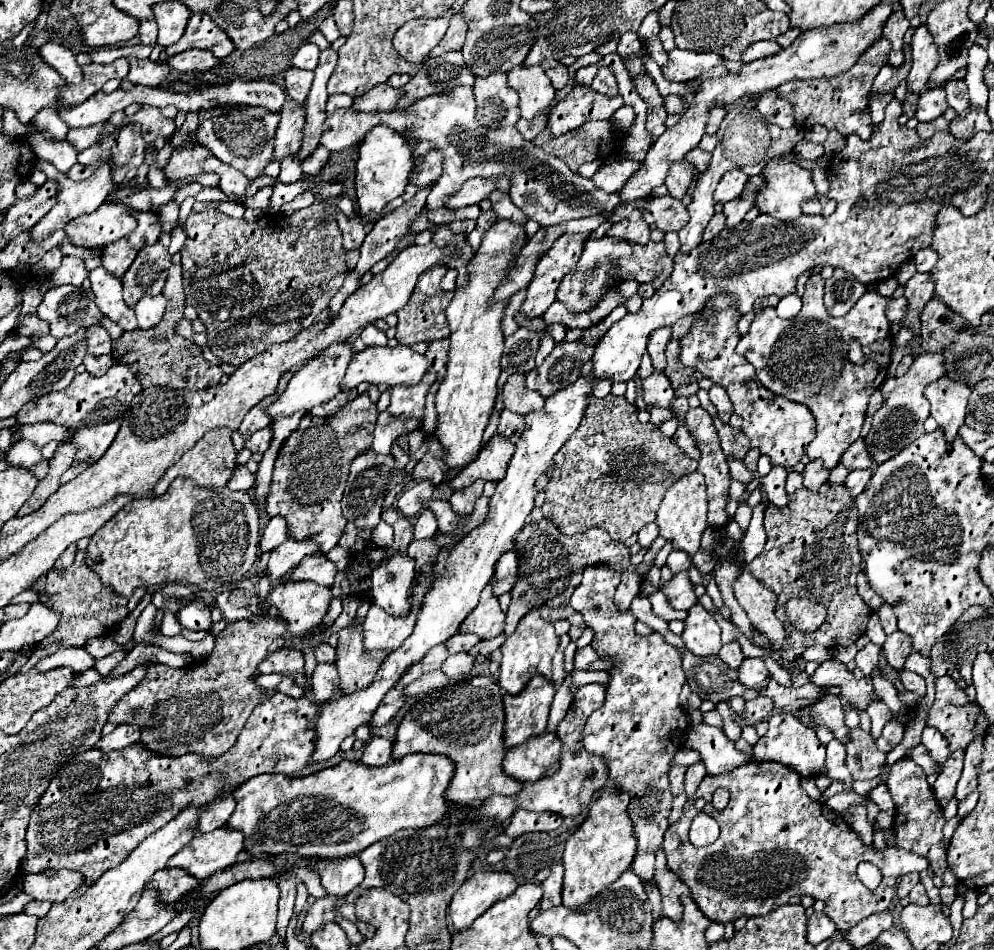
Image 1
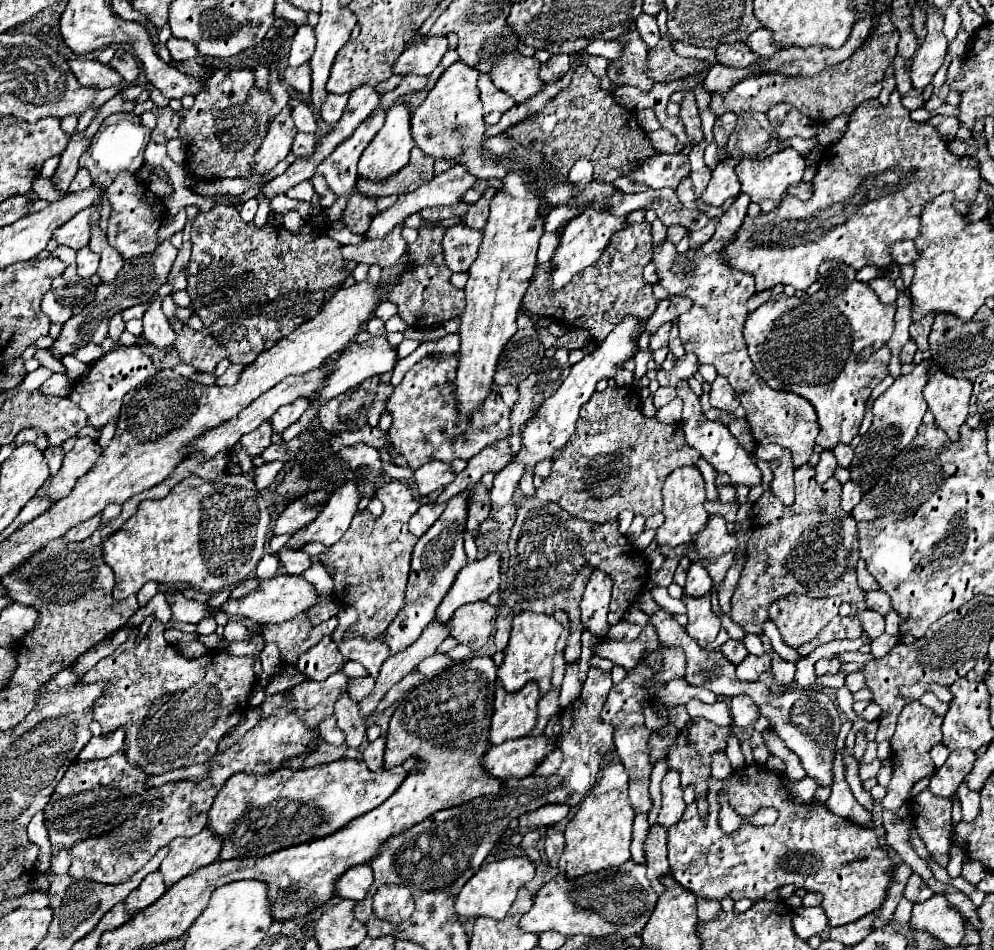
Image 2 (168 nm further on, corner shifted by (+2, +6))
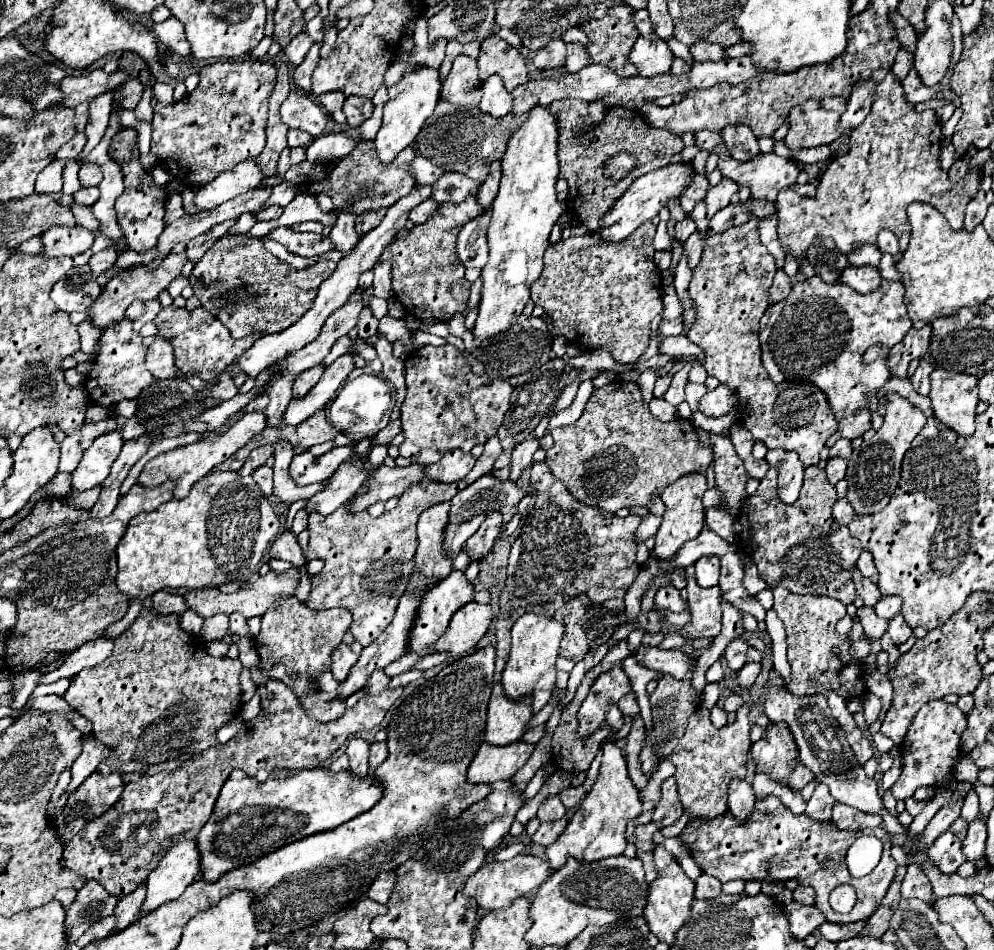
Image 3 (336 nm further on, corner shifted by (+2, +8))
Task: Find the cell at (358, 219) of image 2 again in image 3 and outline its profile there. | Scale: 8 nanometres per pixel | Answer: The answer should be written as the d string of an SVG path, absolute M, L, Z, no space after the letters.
M382 208L379 209L379 211L369 211L369 213L361 213L361 215L357 215L355 221L355 229L357 229L357 233L363 235L363 233L371 231L373 225L377 225L377 223L381 222L386 211L386 209Z

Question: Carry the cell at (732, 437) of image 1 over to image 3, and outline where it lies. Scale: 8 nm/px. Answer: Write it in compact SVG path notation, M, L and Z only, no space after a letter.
M689 383L689 385L687 385L687 389L685 389L685 401L689 403L691 411L697 411L699 399L705 395L705 391L707 391L707 387L705 387L705 385L693 385L693 383Z

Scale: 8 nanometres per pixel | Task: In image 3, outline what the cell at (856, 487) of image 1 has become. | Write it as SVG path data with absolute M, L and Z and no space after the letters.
M845 497L843 499L839 499L835 505L833 505L833 517L835 517L835 521L837 523L841 523L841 525L849 525L849 521L853 519L853 507L849 505L849 501L845 501Z

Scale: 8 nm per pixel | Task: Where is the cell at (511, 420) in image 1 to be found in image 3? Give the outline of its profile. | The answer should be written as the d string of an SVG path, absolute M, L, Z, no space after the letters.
M425 345L413 353L409 353L405 361L405 383L407 383L407 395L401 403L401 431L405 435L405 441L399 445L399 455L411 459L413 463L437 463L447 451L461 449L469 453L475 445L485 443L489 437L497 433L497 429L503 423L503 417L507 409L511 407L511 385L505 385L501 379L482 376L484 383L471 385L471 366L466 358L457 351L453 345Z

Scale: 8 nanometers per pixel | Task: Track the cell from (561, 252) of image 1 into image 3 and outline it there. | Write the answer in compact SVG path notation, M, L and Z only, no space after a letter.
M679 161L679 163L669 163L667 167L661 167L657 171L651 171L647 175L637 177L631 183L631 187L603 215L603 219L599 221L599 229L595 231L595 235L599 235L603 243L619 243L619 241L627 239L639 225L643 225L645 221L653 219L665 207L665 201L669 197L679 197L681 191L691 183L689 179L691 179L693 173L695 171L693 171L691 163Z

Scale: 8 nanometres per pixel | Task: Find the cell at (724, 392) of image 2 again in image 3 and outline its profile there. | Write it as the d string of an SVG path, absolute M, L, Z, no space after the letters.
M719 385L717 389L705 393L699 401L699 411L709 417L721 417L737 407L737 391L729 385Z

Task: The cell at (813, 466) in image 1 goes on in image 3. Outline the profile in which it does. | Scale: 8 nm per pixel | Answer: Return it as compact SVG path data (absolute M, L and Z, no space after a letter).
M831 457L827 461L827 467L825 467L825 473L827 473L827 479L831 485L835 485L839 479L845 477L845 469L847 469L847 461L841 459L841 457Z

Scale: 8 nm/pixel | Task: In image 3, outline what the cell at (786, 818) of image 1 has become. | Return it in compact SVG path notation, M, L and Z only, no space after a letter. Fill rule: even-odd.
M763 797L755 801L755 811L747 821L737 821L733 813L727 811L725 817L715 817L713 821L693 821L693 825L685 825L683 833L679 835L681 845L689 851L693 861L701 867L705 875L717 877L721 883L731 879L741 881L789 881L797 879L799 885L809 885L817 893L815 907L825 913L829 923L853 923L869 919L875 909L879 907L881 899L885 897L897 863L893 861L889 849L891 841L889 835L881 829L865 829L865 831L843 831L837 829L831 821L813 821L805 813L795 815L775 797ZM861 835L875 835L883 841L883 857L879 865L861 879L855 879L847 871L845 853L855 839ZM849 883L857 891L857 903L849 913L835 913L829 907L829 893L841 885Z

